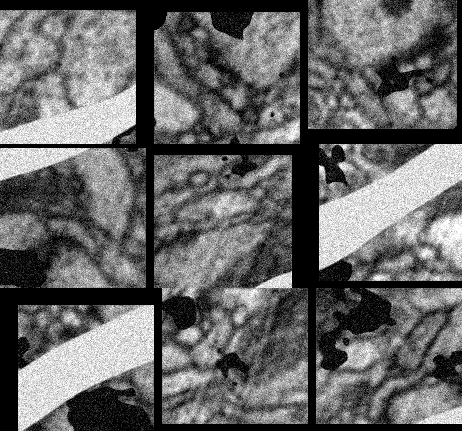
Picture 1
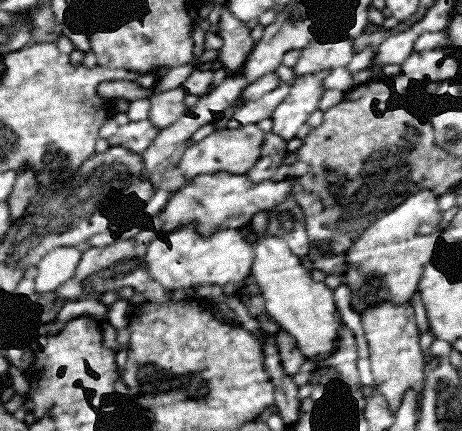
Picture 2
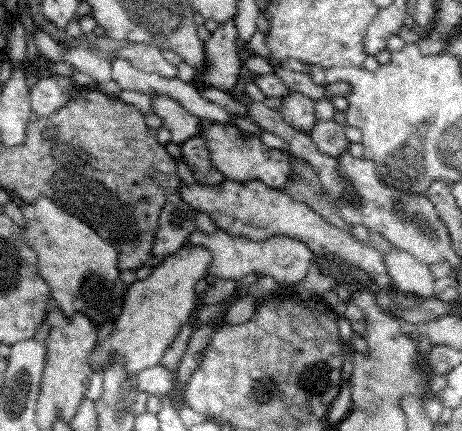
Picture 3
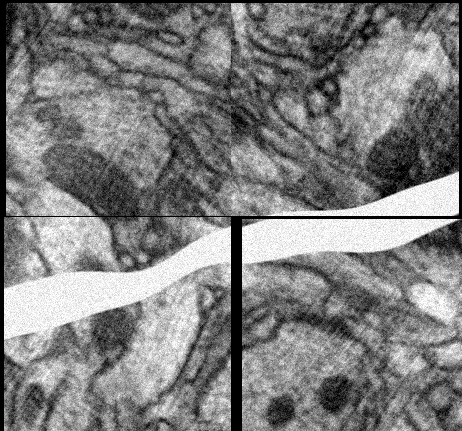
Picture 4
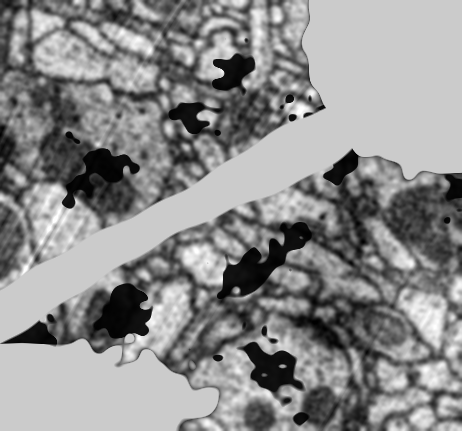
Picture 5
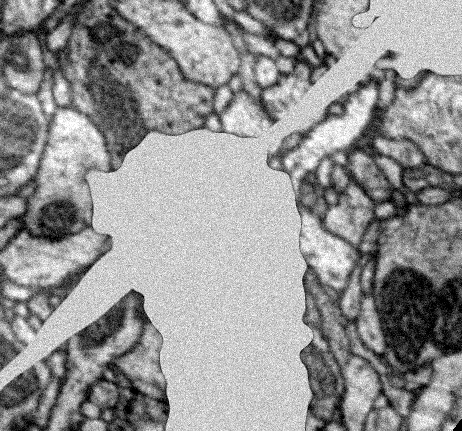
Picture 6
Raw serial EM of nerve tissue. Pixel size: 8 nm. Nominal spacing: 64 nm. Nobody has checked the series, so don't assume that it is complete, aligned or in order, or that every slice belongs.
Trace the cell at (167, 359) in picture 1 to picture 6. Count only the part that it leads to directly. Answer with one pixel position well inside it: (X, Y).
(355, 211)

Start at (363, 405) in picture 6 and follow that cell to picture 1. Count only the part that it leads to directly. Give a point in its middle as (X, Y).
(357, 354)

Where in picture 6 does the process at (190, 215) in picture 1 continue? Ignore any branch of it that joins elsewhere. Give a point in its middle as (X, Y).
(247, 128)

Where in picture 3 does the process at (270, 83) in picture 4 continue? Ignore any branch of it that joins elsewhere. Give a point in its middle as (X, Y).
(271, 86)

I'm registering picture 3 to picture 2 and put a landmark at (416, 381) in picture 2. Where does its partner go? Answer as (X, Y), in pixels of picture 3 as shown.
(45, 381)

